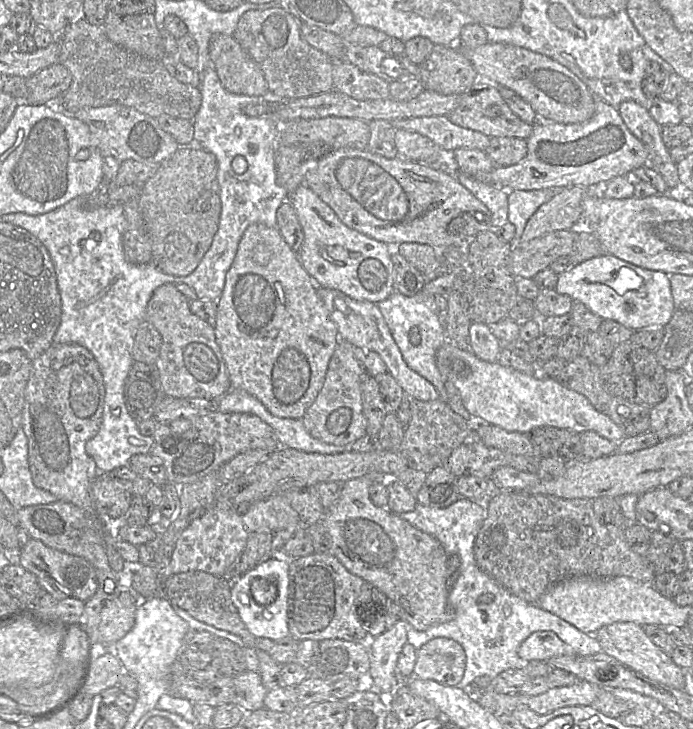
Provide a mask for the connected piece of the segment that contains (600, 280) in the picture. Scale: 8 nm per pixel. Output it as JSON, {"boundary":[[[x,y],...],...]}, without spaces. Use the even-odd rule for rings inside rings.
{"boundary":[[[608,253],[559,274],[555,290],[583,303],[603,320],[616,321],[633,331],[664,328],[676,309],[666,273],[641,268]]]}

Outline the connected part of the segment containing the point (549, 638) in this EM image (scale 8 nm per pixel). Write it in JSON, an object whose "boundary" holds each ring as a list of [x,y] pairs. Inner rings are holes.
{"boundary":[[[536,631],[527,637],[518,649],[525,661],[548,659],[555,656],[576,655],[574,649],[553,631]]]}

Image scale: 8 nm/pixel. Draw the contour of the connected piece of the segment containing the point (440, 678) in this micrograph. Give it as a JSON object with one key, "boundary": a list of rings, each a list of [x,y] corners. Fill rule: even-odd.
{"boundary":[[[437,637],[418,649],[413,676],[457,686],[463,677],[465,666],[466,654],[463,647],[454,639]]]}

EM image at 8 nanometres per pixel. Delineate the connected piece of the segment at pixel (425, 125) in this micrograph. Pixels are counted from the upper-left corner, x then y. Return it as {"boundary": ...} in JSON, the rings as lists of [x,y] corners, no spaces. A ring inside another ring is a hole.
{"boundary":[[[446,115],[405,118],[393,123],[396,129],[414,131],[428,137],[447,152],[453,152],[459,148],[485,151],[490,143],[490,137],[456,125]]]}

